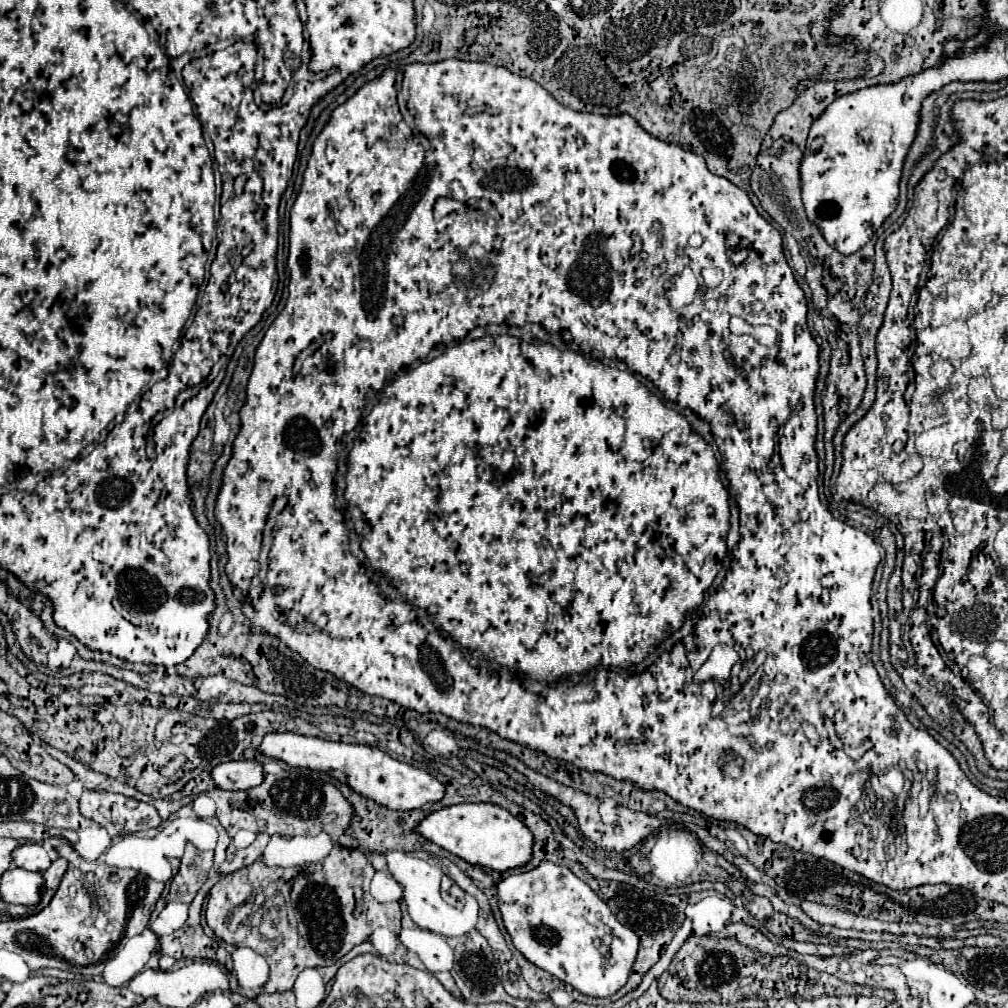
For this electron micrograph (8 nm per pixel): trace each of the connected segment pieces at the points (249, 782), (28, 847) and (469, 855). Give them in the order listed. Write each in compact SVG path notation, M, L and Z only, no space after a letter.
M229 761L211 771L213 781L221 789L249 789L263 783L265 773L259 761Z
M25 843L25 845L19 845L13 853L13 865L15 867L21 867L21 869L27 869L27 871L37 871L37 873L43 873L49 869L51 865L51 859L47 855L47 851L37 845L37 843Z
M465 803L433 811L421 821L419 833L467 863L495 871L523 867L533 857L533 833L507 809L493 803Z

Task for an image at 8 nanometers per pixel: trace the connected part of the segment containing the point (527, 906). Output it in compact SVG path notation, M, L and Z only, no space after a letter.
M543 861L539 867L527 873L509 875L497 885L497 901L505 929L511 935L515 949L521 951L523 957L539 969L555 975L573 989L591 997L611 997L627 983L639 951L639 937L621 925L607 903L601 901L595 891L585 881L575 877L567 867Z

